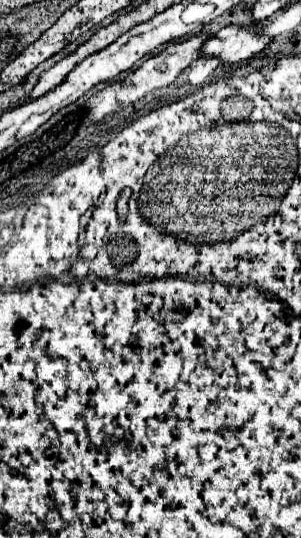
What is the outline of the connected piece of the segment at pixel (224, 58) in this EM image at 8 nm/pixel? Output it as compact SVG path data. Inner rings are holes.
M230 25L218 31L218 35L206 39L200 47L200 55L202 59L220 59L222 65L232 65L250 59L262 51L266 43L270 43L270 39L254 33L254 29L240 29Z

